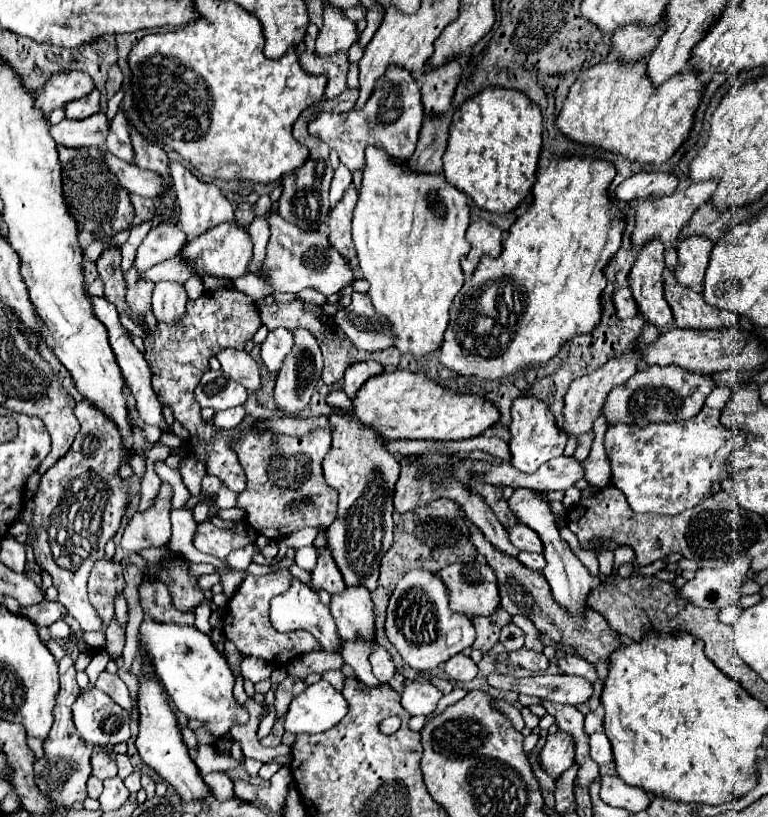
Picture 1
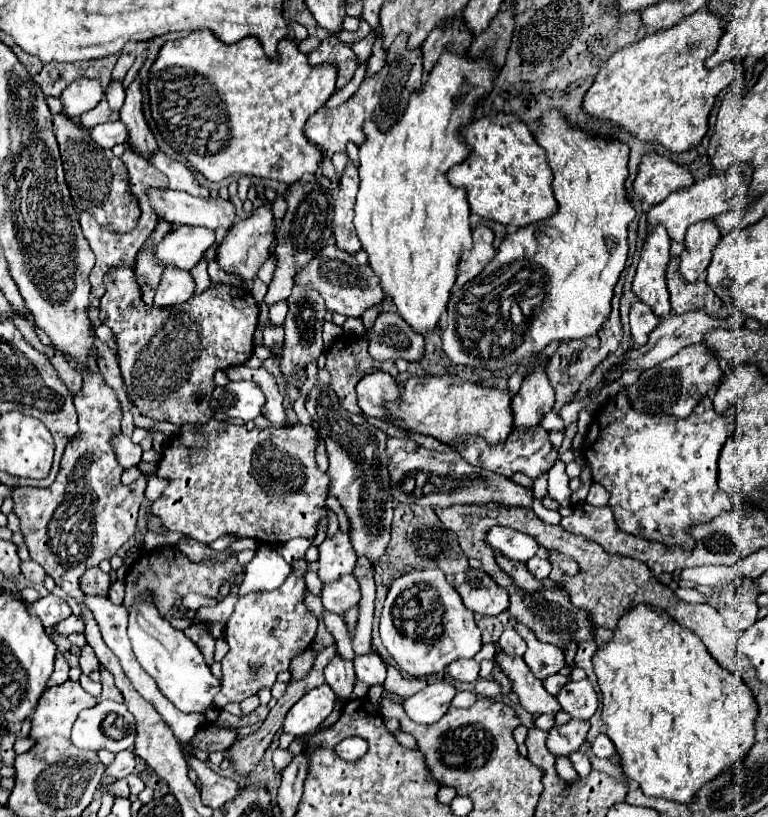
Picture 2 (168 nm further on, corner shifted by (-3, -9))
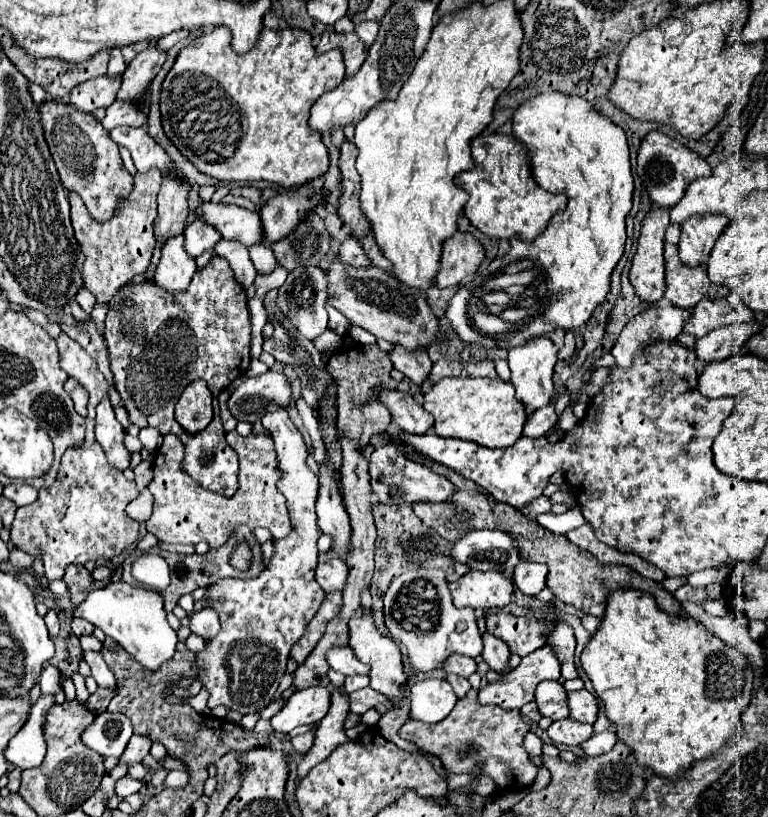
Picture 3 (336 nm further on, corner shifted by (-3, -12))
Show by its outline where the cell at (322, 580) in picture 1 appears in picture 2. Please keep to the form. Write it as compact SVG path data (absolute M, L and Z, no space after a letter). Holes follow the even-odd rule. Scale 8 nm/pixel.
M336 532L332 538L326 538L320 546L320 560L318 560L318 578L322 584L334 582L344 574L354 572L354 564L358 560L348 534Z

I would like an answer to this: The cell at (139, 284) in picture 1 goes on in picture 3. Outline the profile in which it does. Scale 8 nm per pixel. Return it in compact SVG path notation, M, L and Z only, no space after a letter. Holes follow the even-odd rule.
M162 177L162 187L158 193L158 217L154 221L154 233L158 237L170 239L184 231L190 189L190 183L180 185L176 177Z

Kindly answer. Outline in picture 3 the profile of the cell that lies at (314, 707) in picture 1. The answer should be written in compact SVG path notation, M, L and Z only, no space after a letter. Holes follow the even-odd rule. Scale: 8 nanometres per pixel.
M308 687L304 691L296 691L270 723L276 733L290 733L298 725L320 723L328 709L330 691L326 687Z

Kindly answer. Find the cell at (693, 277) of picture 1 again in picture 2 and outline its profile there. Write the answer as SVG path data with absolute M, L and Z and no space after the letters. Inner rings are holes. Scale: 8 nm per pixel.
M712 220L698 222L688 228L684 252L680 254L680 274L688 282L698 282L712 260L712 250L720 240L720 232Z

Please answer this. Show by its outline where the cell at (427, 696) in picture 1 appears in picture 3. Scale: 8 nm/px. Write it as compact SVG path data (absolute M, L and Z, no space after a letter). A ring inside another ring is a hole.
M422 679L410 687L410 717L424 723L438 723L450 715L458 697L444 679Z

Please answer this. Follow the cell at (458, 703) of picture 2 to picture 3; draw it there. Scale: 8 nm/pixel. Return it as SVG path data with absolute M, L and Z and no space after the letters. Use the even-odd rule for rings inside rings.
M548 645L536 649L536 653L530 653L526 657L522 657L520 665L510 671L508 675L500 675L498 679L492 679L484 689L480 689L478 693L478 701L480 703L492 703L492 705L498 705L502 709L520 709L522 705L534 701L534 689L540 681L556 681L560 677L560 663L556 659L556 655L552 653L552 649Z

